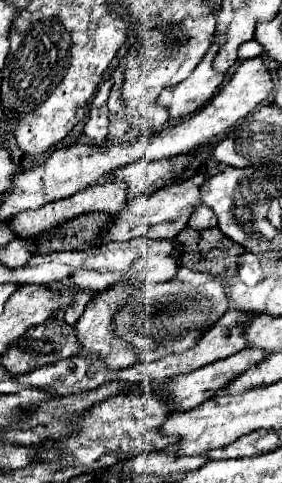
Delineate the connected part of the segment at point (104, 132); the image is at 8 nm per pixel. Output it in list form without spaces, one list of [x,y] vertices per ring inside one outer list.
[[[96,96],[90,104],[90,118],[84,126],[84,132],[88,138],[96,142],[104,142],[108,136],[108,126],[110,126],[110,110],[108,110],[108,100]]]

